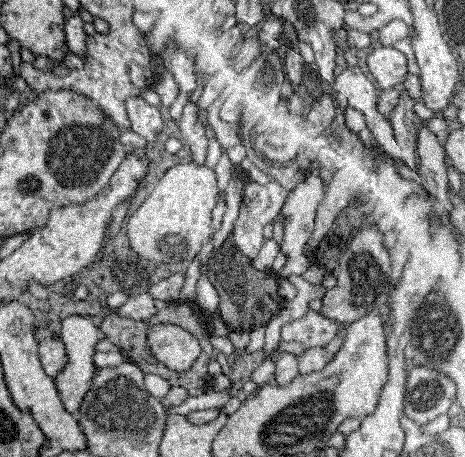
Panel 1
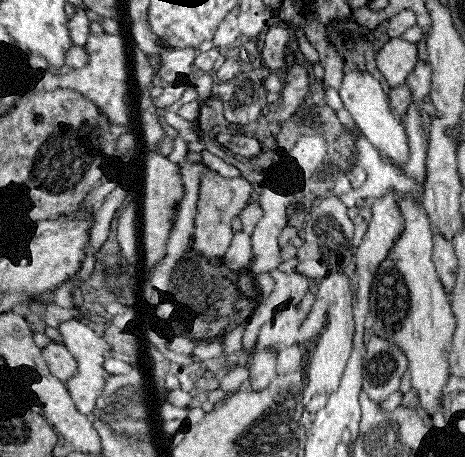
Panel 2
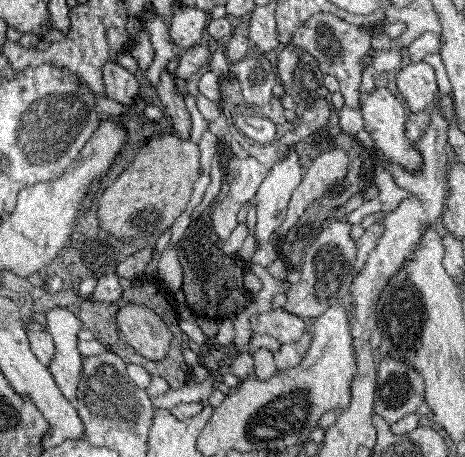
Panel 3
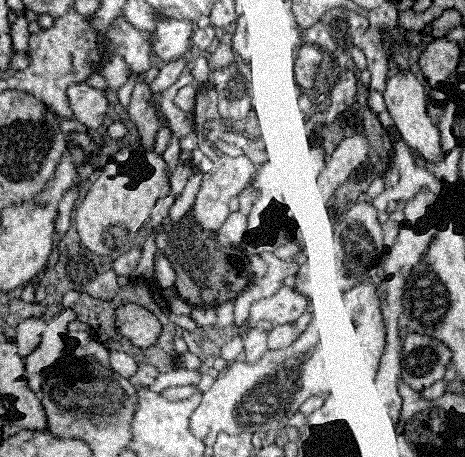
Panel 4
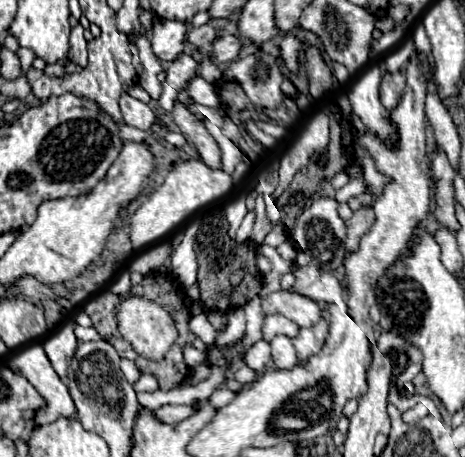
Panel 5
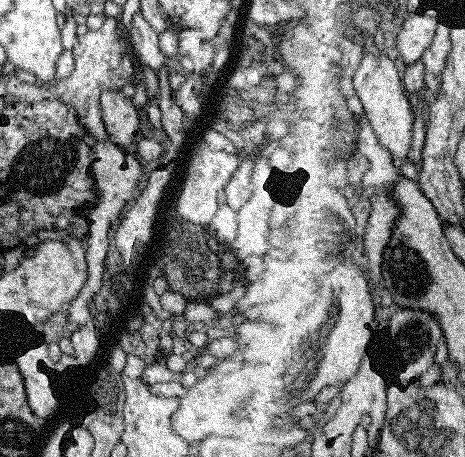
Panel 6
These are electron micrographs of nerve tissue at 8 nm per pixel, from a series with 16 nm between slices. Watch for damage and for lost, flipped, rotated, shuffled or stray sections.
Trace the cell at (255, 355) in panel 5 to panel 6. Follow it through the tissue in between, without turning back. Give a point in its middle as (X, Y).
(223, 347)

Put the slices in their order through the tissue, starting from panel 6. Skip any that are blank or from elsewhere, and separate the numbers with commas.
6, 2, 4, 1, 3, 5

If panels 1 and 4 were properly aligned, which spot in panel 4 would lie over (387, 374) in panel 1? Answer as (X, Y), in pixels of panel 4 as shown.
(383, 341)

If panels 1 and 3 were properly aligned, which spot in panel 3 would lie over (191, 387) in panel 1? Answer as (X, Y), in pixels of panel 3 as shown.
(171, 377)

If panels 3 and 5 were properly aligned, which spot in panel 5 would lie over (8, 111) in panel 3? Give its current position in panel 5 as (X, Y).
(30, 134)

